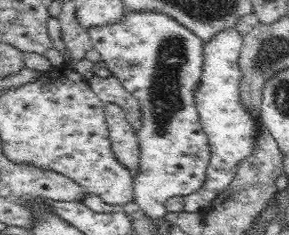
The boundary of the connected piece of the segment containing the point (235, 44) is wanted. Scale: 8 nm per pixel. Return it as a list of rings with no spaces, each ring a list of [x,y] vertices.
[[[236,27],[219,31],[218,34],[204,44],[203,69],[200,84],[195,91],[195,104],[199,120],[207,139],[211,159],[206,169],[204,186],[186,197],[184,210],[201,212],[207,209],[211,201],[235,181],[236,172],[241,164],[252,155],[255,143],[261,134],[252,113],[247,111],[239,95],[239,81],[242,72],[239,68],[239,57],[244,35]]]

